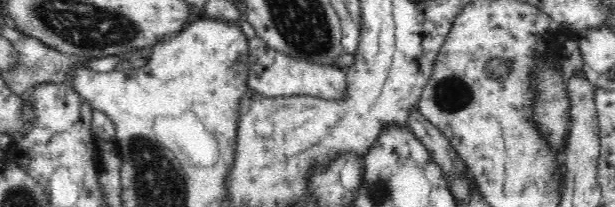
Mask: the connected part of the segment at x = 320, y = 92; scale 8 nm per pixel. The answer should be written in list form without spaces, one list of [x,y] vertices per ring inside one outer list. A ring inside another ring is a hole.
[[[255,37],[249,41],[248,86],[261,95],[274,97],[297,97],[310,95],[321,99],[339,101],[347,97],[346,71],[333,65],[319,65],[306,60],[295,60],[289,56],[274,51],[264,41]]]

